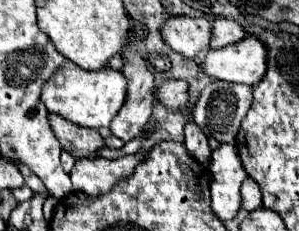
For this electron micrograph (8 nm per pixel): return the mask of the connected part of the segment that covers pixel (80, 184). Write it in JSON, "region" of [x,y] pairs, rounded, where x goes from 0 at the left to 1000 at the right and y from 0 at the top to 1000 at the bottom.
{"region":[[[492,662],[418,671],[378,697],[351,680],[318,680],[318,697],[258,697],[237,740],[244,827],[278,827],[291,844],[351,844],[398,784],[425,775],[485,680]]]}

